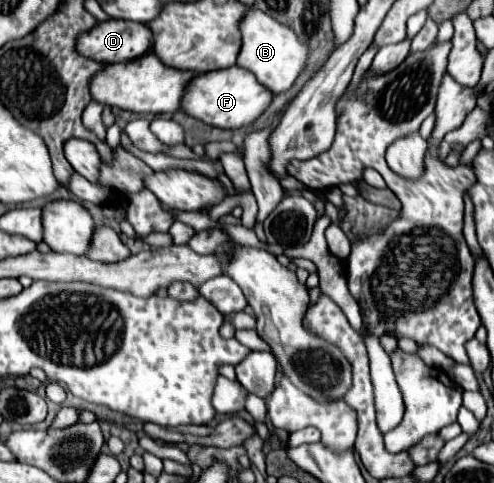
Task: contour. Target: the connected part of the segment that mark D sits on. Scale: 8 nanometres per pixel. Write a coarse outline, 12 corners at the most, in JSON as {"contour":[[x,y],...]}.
{"contour":[[108,19],[82,33],[76,51],[98,63],[152,49],[142,23]]}

